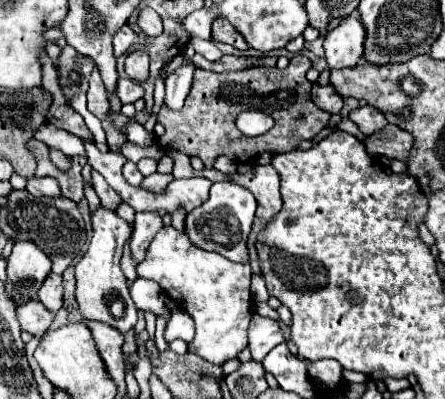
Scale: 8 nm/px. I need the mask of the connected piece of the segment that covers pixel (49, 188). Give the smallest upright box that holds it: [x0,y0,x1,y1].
[26,178,60,196]

